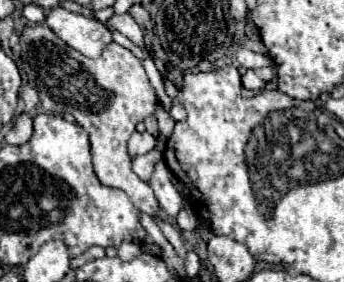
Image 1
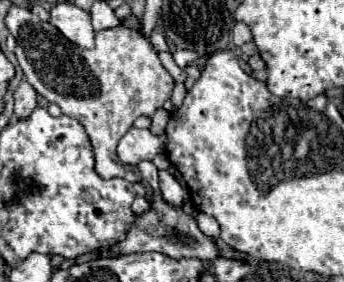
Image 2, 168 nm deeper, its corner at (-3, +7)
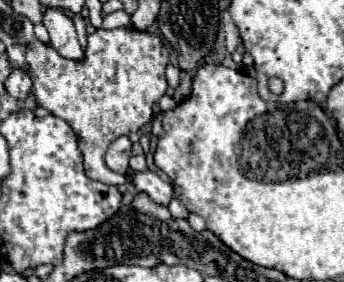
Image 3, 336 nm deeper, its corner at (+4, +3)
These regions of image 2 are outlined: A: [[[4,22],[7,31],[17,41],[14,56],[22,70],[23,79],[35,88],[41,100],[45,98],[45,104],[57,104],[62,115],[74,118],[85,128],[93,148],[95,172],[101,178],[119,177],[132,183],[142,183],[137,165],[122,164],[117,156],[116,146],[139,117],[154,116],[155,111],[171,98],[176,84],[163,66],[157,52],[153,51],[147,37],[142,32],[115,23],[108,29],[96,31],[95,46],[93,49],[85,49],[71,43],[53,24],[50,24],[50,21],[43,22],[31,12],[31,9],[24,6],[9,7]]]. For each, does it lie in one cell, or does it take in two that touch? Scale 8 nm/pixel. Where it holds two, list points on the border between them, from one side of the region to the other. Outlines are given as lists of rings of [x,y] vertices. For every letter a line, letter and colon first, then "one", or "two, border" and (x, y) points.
A: one

